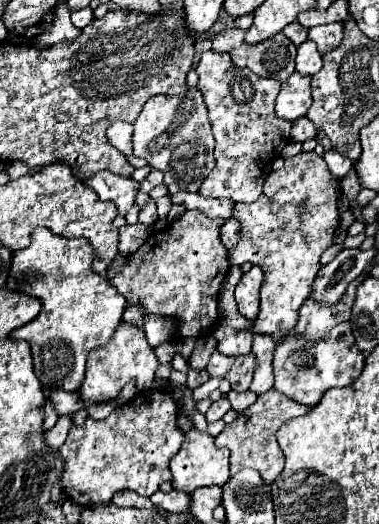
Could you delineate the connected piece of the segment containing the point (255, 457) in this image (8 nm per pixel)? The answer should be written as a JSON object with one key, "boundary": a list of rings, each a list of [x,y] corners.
{"boundary":[[[275,389],[259,395],[255,405],[251,405],[243,413],[239,413],[239,417],[231,425],[227,425],[223,429],[223,433],[215,439],[217,447],[227,447],[231,451],[231,475],[235,475],[237,471],[241,471],[245,467],[251,467],[251,469],[257,469],[261,473],[265,483],[271,483],[273,479],[277,479],[277,475],[283,471],[285,457],[283,457],[283,451],[279,449],[279,445],[275,441],[275,433],[285,421],[289,421],[293,417],[301,417],[307,411],[309,409],[305,405],[291,401],[289,397],[281,395]]]}

